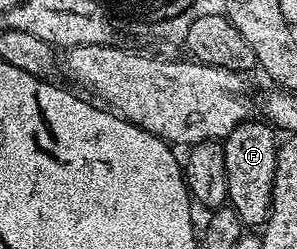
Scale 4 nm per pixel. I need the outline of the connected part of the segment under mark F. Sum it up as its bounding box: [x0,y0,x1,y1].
[222,118,280,226]

